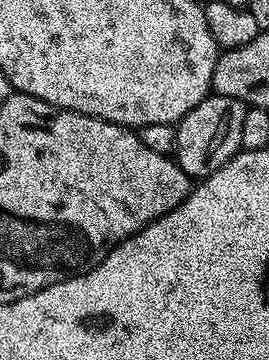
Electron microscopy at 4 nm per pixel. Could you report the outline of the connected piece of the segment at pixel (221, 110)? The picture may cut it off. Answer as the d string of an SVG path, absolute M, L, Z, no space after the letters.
M209 94L196 109L187 113L176 125L176 145L173 160L184 169L191 180L201 181L207 175L220 169L242 147L241 133L244 130L245 115L248 108L245 103L236 101L236 97Z

